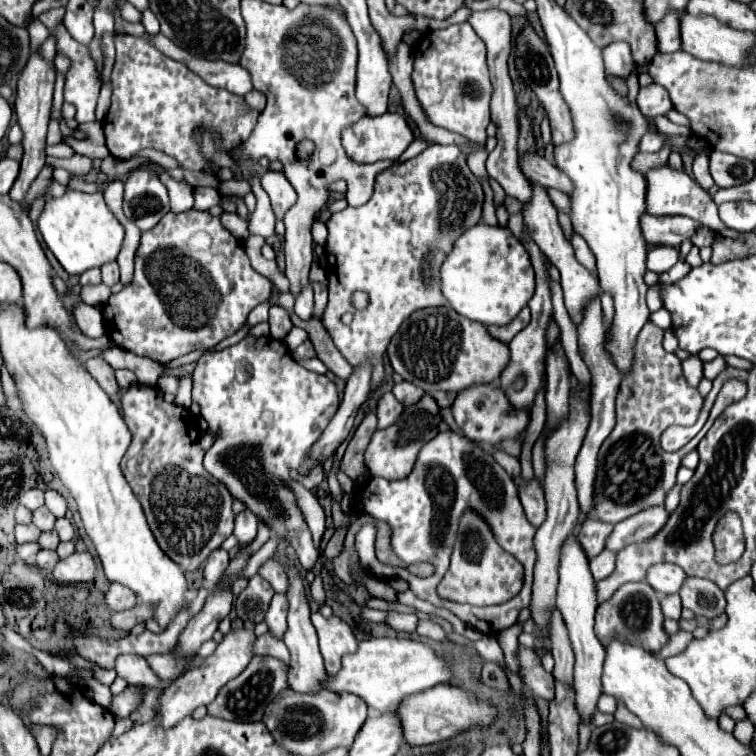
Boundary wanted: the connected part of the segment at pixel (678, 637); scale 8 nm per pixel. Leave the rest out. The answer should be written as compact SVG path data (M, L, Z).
M678 632L678 634L674 634L674 636L670 638L670 642L666 644L666 648L662 648L662 650L658 652L658 656L662 656L662 658L676 656L676 654L684 652L684 648L686 648L692 640L694 640L694 636L692 636L690 632Z

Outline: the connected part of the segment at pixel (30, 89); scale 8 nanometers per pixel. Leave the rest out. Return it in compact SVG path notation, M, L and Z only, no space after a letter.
M32 54L24 72L18 78L18 86L16 86L16 114L18 114L18 124L22 128L22 146L24 146L24 158L20 162L20 174L18 180L14 182L12 190L10 190L10 198L16 202L24 200L24 194L28 192L32 180L40 174L44 160L46 160L46 128L50 122L50 106L52 106L52 90L54 90L54 68L44 62L38 54Z

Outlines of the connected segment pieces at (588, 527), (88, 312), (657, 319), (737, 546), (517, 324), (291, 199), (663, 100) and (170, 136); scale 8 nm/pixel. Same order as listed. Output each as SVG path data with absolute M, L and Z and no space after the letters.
M586 518L582 522L578 540L580 540L588 558L594 558L604 550L604 542L606 542L608 534L612 532L612 528L614 528L612 524L606 524L606 522L600 522L594 518Z
M84 302L74 304L72 318L74 318L74 322L76 322L76 326L80 328L82 334L86 334L90 338L98 338L98 336L104 334L102 312L98 312L94 306L88 306Z
M660 308L658 312L650 314L650 322L654 322L656 326L660 326L662 330L666 330L666 328L670 328L670 326L672 326L672 320L670 320L670 312L668 312L666 308Z
M726 512L720 518L720 524L716 524L714 548L716 548L716 560L720 564L736 562L744 554L742 524L740 524L740 518L736 518L734 512Z
M524 308L510 324L506 324L506 326L488 326L488 332L490 332L496 340L502 340L502 342L508 344L524 326L528 326L528 322L530 322L530 310Z
M268 170L262 176L262 188L268 192L268 196L272 200L272 210L276 214L276 218L284 218L286 210L296 202L296 190L286 180L284 172Z
M650 84L650 86L640 88L636 102L638 102L640 112L650 118L664 116L672 108L672 100L668 96L668 90L658 84Z
M118 34L114 38L114 44L116 44L116 64L112 70L112 106L106 118L102 120L104 134L106 134L106 146L114 158L128 160L142 148L156 148L176 158L188 170L202 170L208 164L208 160L202 158L200 144L196 144L192 138L192 130L196 126L210 126L212 130L218 130L222 134L224 148L234 148L242 144L244 140L248 140L260 112L250 110L242 96L236 96L222 88L214 88L206 84L200 76L188 70L186 64L164 56L160 50L156 50L150 42L142 38Z

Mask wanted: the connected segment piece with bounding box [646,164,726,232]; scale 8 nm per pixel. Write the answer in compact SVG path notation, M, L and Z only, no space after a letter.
M662 164L662 166L646 172L646 184L648 184L646 212L654 214L654 216L682 214L682 216L688 216L692 220L698 220L700 224L708 226L712 232L726 230L722 220L718 218L718 206L714 204L712 196L706 190L702 190L700 184L696 180L692 180L684 170L676 170L676 168L670 168L668 164Z

